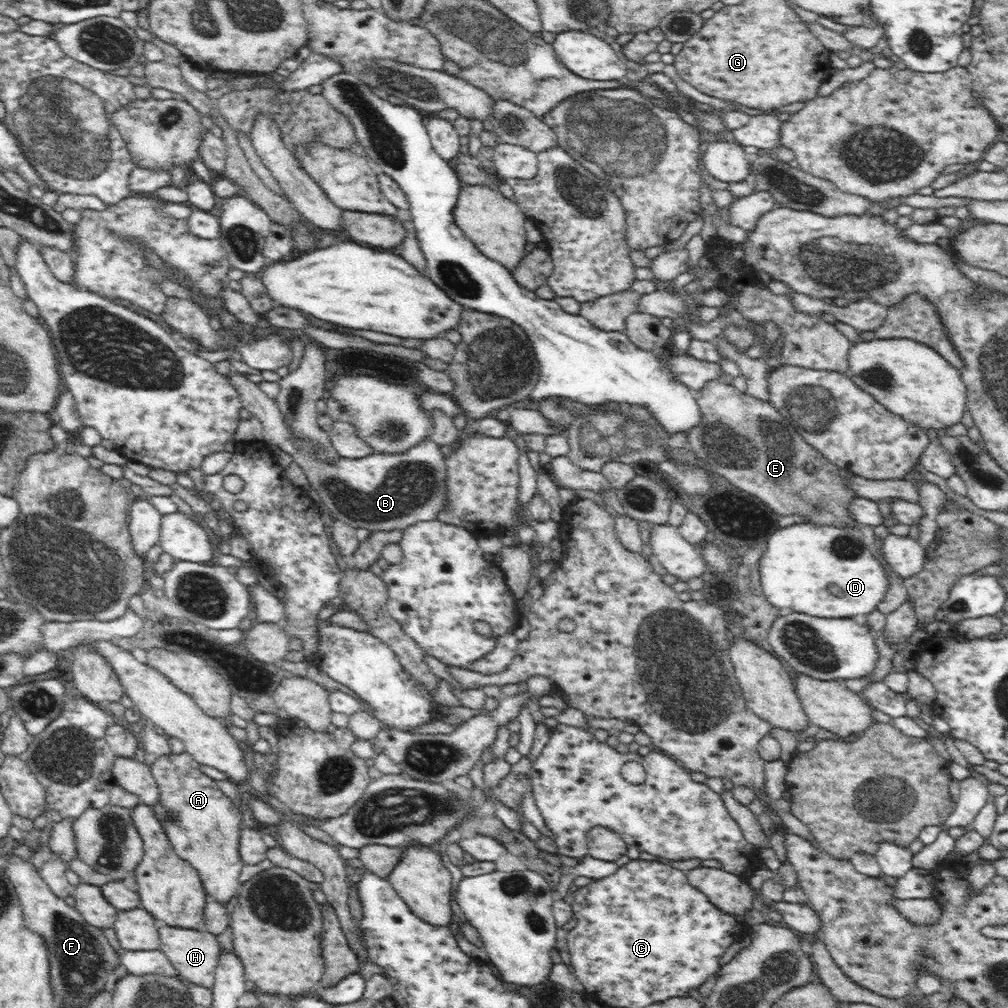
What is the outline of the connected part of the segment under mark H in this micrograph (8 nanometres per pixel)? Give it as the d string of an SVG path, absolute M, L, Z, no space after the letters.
M161 923L158 925L158 932L161 940L159 950L168 957L180 976L187 982L212 988L215 983L216 964L219 962L220 954L220 946L216 941L216 935L209 933L207 930L199 931Z

